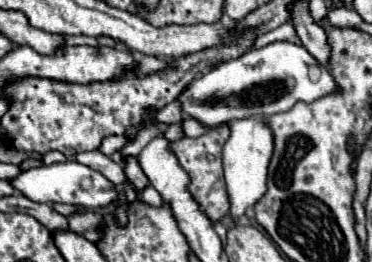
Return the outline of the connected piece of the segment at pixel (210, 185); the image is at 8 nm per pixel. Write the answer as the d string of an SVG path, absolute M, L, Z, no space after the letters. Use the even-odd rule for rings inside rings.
M220 126L204 136L182 138L178 142L172 142L172 150L178 156L180 166L190 174L190 192L210 220L222 220L222 216L230 210L230 200L226 194L226 182L222 174L222 146L228 140L228 136L230 136L230 128Z

